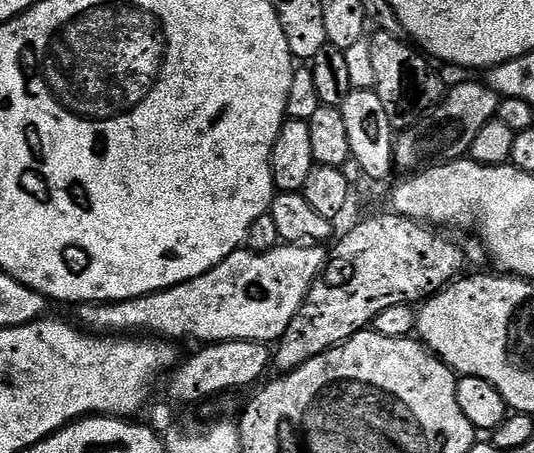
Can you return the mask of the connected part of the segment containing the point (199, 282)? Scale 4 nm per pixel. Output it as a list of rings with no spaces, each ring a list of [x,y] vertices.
[[[278,245],[269,251],[238,249],[215,269],[186,283],[156,291],[138,299],[124,299],[121,303],[91,303],[80,308],[80,322],[93,333],[148,333],[166,341],[198,339],[198,344],[226,343],[227,341],[255,341],[273,345],[291,325],[295,313],[303,305],[327,258],[321,245]]]

